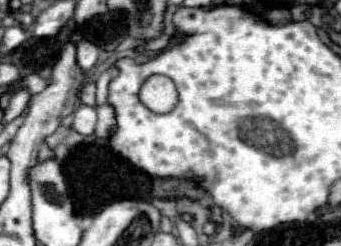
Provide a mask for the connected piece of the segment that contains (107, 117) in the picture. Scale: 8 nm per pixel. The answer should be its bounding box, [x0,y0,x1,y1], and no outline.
[96,104,114,140]

